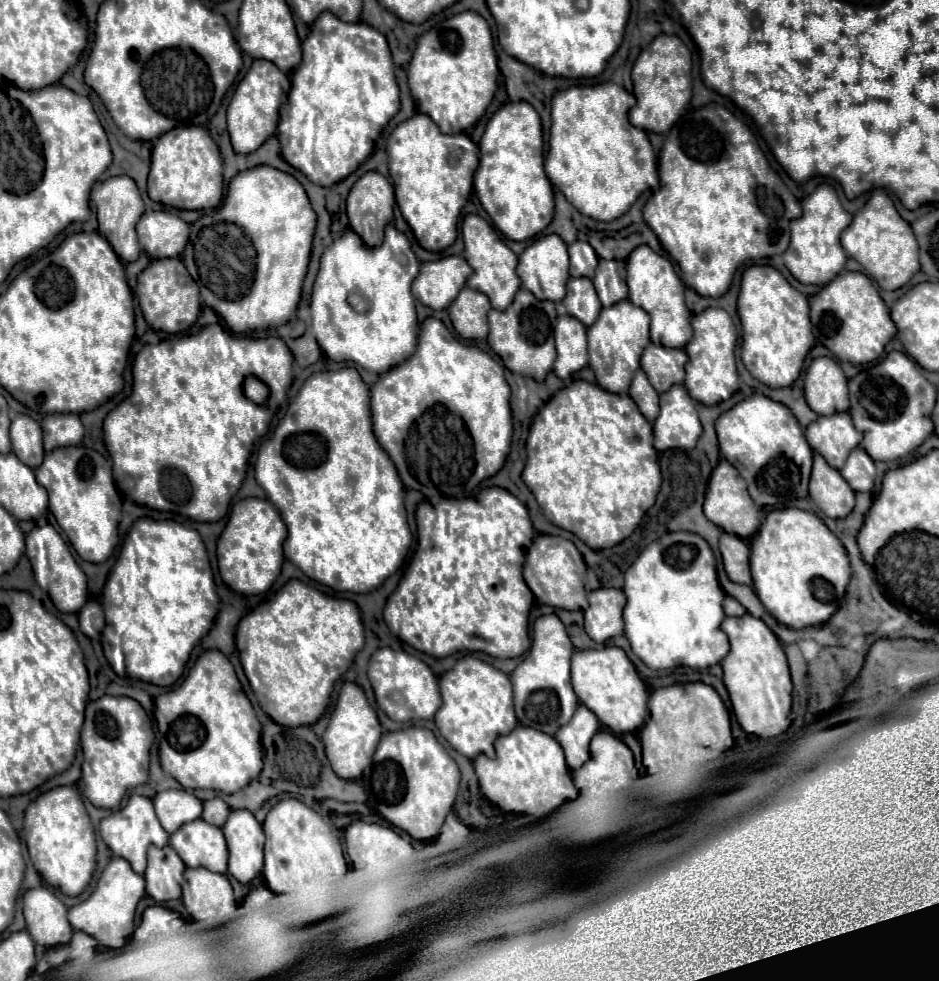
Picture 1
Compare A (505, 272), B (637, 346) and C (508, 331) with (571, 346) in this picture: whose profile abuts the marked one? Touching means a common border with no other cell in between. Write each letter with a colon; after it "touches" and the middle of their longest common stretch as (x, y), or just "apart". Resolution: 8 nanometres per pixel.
A: apart
B: touches (586, 346)
C: touches (554, 342)

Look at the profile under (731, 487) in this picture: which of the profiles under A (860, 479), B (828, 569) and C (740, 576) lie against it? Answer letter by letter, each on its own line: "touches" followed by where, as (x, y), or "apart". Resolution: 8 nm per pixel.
A: apart
B: touches (755, 532)
C: touches (735, 535)

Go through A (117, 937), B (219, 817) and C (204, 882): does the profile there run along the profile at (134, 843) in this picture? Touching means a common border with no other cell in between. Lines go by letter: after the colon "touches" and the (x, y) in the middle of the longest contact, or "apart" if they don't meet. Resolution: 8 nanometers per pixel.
A: touches (129, 863)
B: apart
C: apart

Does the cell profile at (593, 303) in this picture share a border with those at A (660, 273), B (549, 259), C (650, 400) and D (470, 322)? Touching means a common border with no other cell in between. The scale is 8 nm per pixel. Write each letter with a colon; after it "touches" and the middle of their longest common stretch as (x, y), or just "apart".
A: apart
B: touches (564, 290)
C: apart
D: apart

